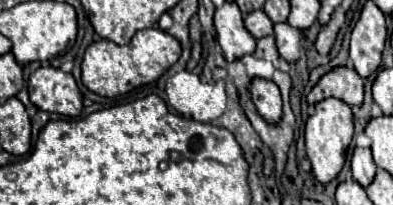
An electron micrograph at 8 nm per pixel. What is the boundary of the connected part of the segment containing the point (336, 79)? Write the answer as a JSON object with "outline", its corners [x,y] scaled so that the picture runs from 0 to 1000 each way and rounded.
{"outline":[[[858,327],[812,385],[812,405],[781,463],[781,502],[802,512],[832,473],[858,473],[893,522],[913,522],[924,502],[924,385],[903,337]]]}

